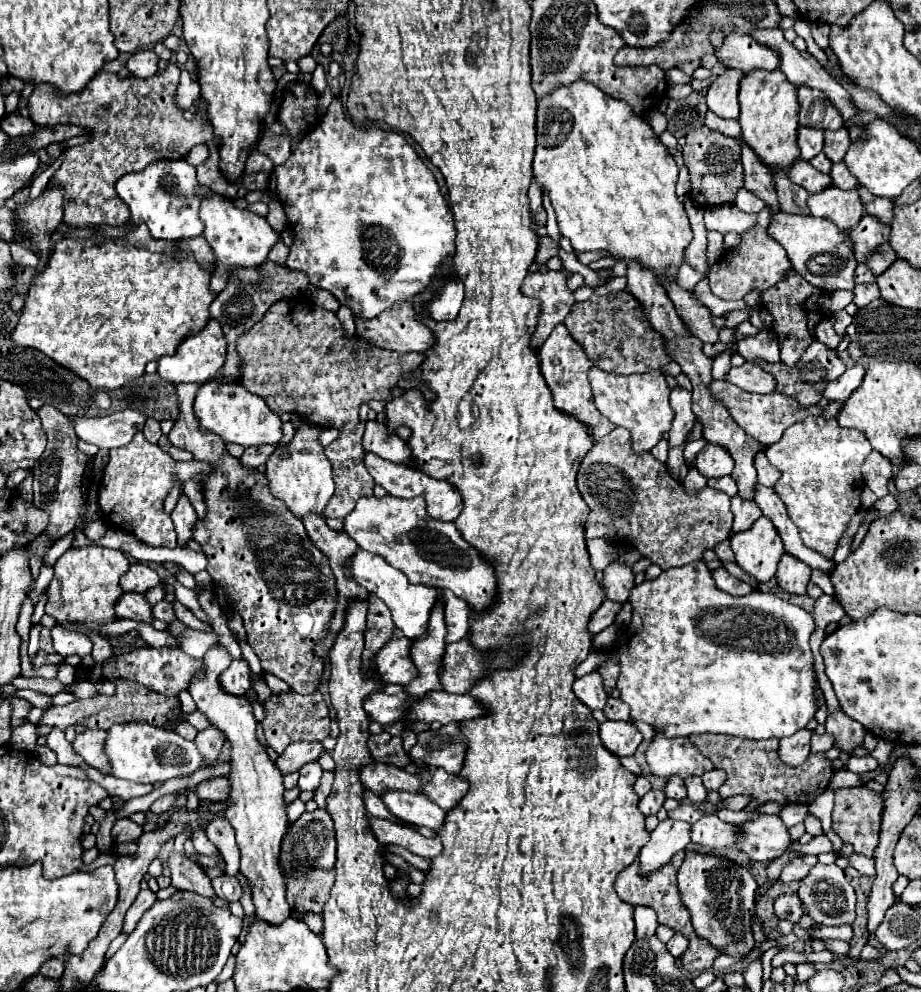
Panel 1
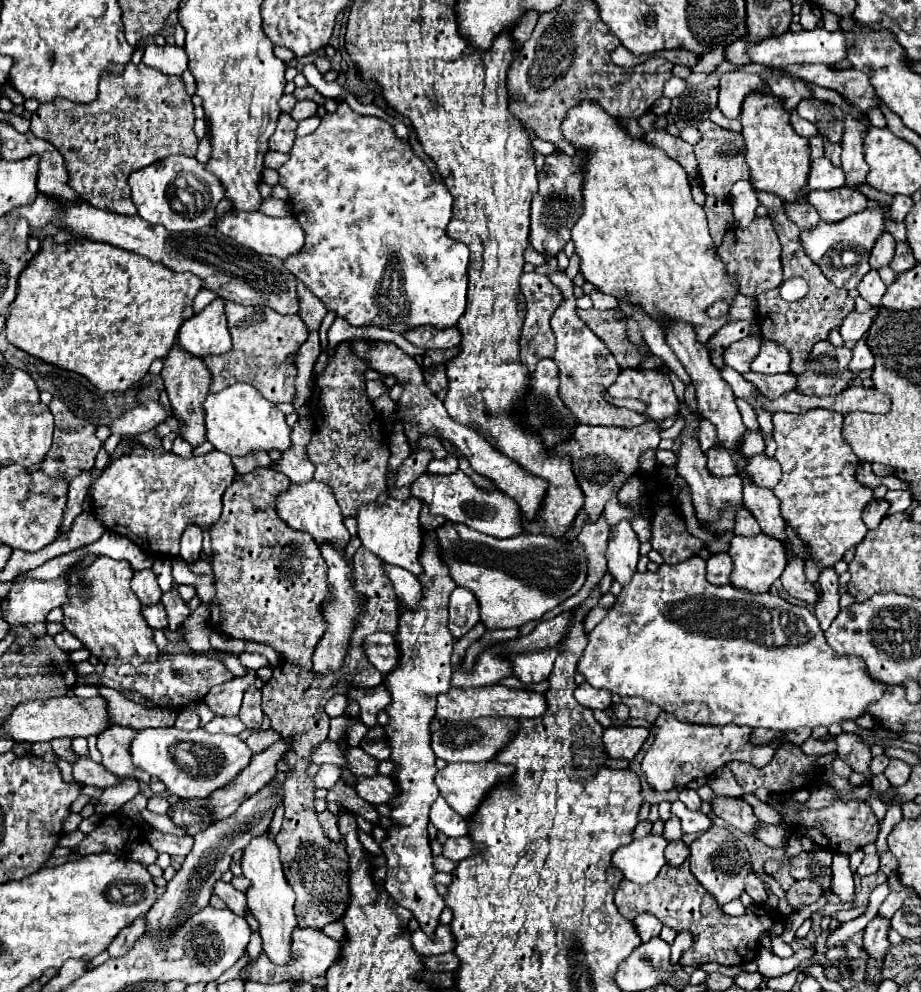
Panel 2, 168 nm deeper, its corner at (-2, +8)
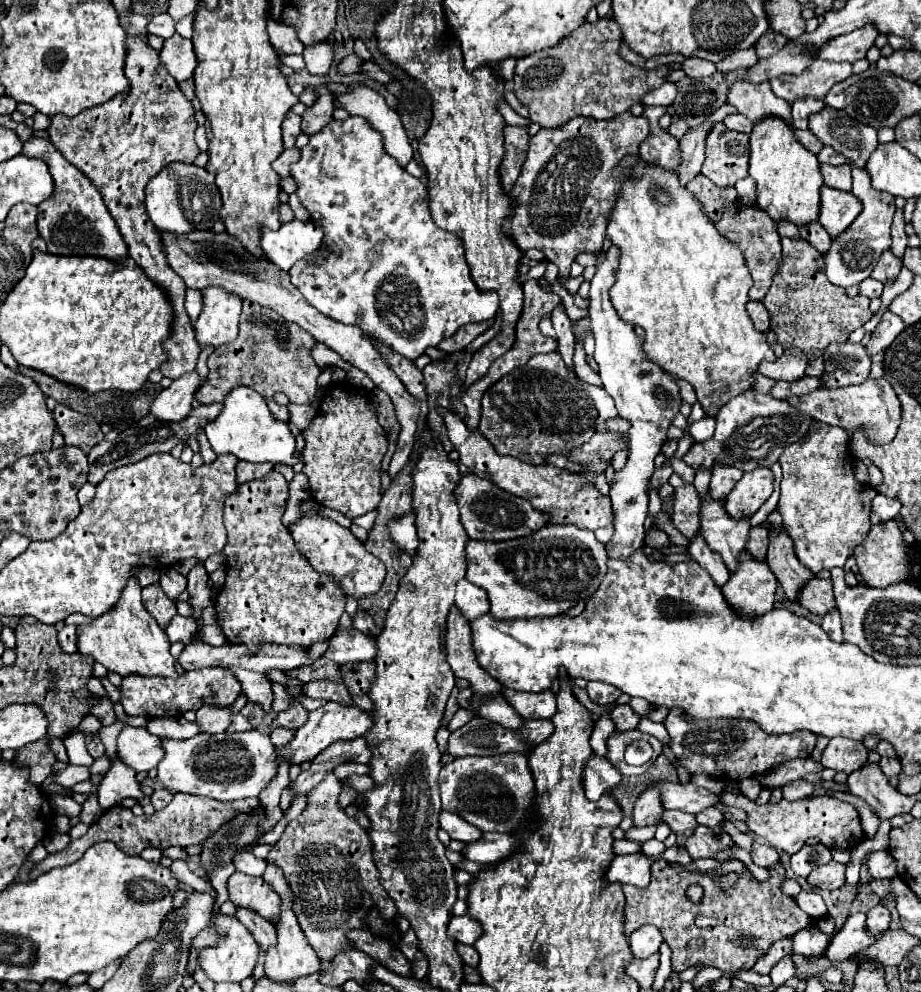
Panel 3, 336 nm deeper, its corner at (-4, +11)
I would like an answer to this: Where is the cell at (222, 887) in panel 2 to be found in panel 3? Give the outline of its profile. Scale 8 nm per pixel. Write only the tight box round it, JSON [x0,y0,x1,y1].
[235,907,275,949]

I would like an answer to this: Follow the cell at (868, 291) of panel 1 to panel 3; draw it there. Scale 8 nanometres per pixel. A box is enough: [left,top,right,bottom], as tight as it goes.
[859,277,883,299]

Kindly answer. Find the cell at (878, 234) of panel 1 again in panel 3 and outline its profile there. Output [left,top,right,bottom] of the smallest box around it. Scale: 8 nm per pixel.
[871,249,903,283]

